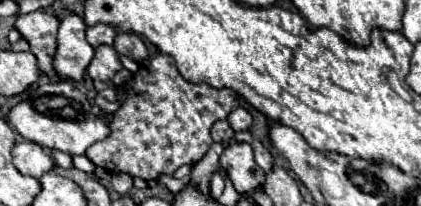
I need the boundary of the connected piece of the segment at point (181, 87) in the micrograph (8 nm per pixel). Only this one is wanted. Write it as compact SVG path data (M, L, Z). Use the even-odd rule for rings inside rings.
M158 53L154 57L148 57L140 61L140 69L130 75L124 85L114 87L116 93L124 93L126 97L122 99L118 111L114 113L114 119L110 123L112 133L104 139L94 143L88 151L86 157L96 165L106 169L108 173L128 173L132 177L140 177L144 181L152 181L156 177L172 175L178 167L198 163L210 145L214 143L210 137L210 127L218 119L226 119L228 113L238 105L238 95L232 89L212 89L208 85L196 85L186 79L176 69L176 63L170 55Z

